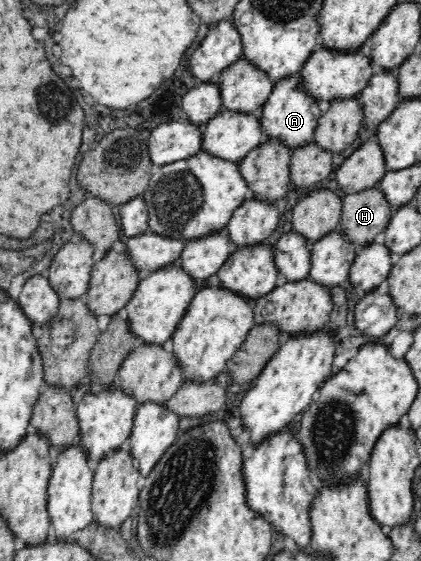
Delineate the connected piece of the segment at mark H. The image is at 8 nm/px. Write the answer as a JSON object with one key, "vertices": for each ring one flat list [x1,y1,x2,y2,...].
{"vertices":[[377,187,343,195,339,232,349,243,362,249,384,231,393,212]]}

